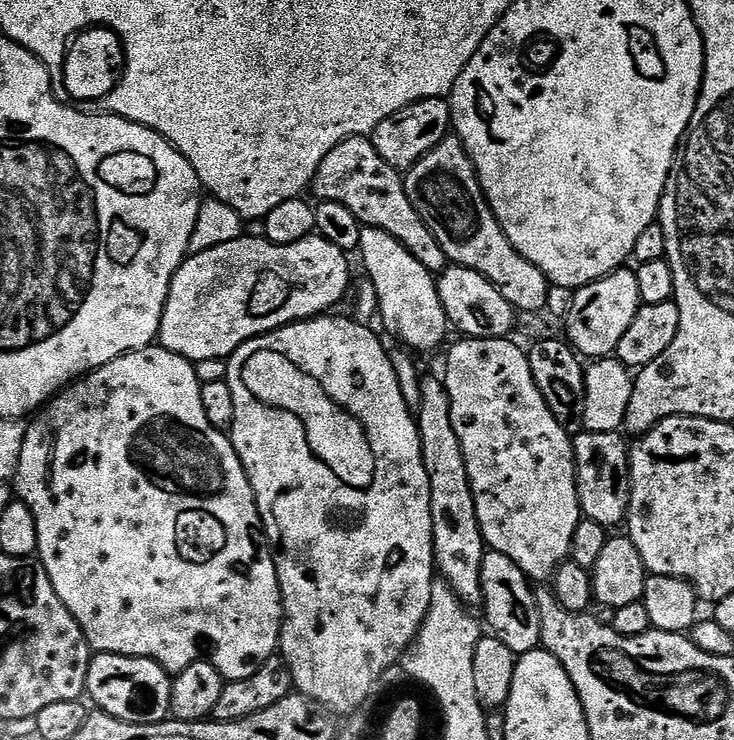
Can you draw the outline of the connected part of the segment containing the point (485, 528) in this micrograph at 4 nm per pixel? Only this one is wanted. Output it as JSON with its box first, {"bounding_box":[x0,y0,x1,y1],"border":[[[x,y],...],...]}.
{"bounding_box":[442,338,582,581],"border":[[[460,338],[457,341],[457,344],[448,352],[448,361],[444,364],[442,379],[448,391],[450,422],[454,422],[454,434],[458,434],[458,442],[462,446],[462,454],[466,458],[466,470],[474,494],[476,517],[478,526],[484,535],[484,543],[491,551],[506,554],[506,558],[510,558],[510,562],[518,565],[529,581],[551,581],[561,564],[572,555],[574,530],[578,530],[578,522],[582,518],[576,489],[576,456],[572,452],[573,437],[566,430],[562,430],[562,426],[558,426],[558,418],[554,418],[554,414],[550,414],[550,406],[546,406],[546,402],[534,382],[534,374],[530,374],[528,354],[523,347],[520,349],[518,345],[511,344],[513,341],[508,338],[502,340]]]}

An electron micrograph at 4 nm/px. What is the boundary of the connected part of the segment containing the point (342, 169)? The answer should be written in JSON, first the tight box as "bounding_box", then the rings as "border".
{"bounding_box":[310,136,450,274],"border":[[[351,136],[338,142],[338,146],[322,158],[310,192],[317,196],[317,201],[329,200],[346,206],[363,227],[377,228],[402,242],[402,246],[406,246],[428,272],[439,274],[449,267],[450,261],[442,246],[438,246],[434,234],[430,234],[426,222],[418,218],[414,206],[410,206],[410,198],[406,198],[404,176],[384,161],[369,137]]]}

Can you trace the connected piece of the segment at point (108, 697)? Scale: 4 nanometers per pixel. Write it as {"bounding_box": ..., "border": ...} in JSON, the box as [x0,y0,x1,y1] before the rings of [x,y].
{"bounding_box":[87,652,171,722],"border":[[[98,652],[88,667],[87,699],[92,699],[99,711],[122,718],[122,722],[162,722],[169,719],[171,689],[170,673],[150,658]]]}

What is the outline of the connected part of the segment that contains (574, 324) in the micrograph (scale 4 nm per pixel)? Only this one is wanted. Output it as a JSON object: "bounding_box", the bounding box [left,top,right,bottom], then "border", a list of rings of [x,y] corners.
{"bounding_box":[562,266,641,358],"border":[[[628,266],[618,268],[609,276],[603,276],[593,284],[573,291],[568,315],[562,320],[565,330],[568,331],[567,343],[584,358],[611,357],[618,342],[622,342],[622,334],[630,330],[630,322],[634,322],[641,307],[635,271]]]}

